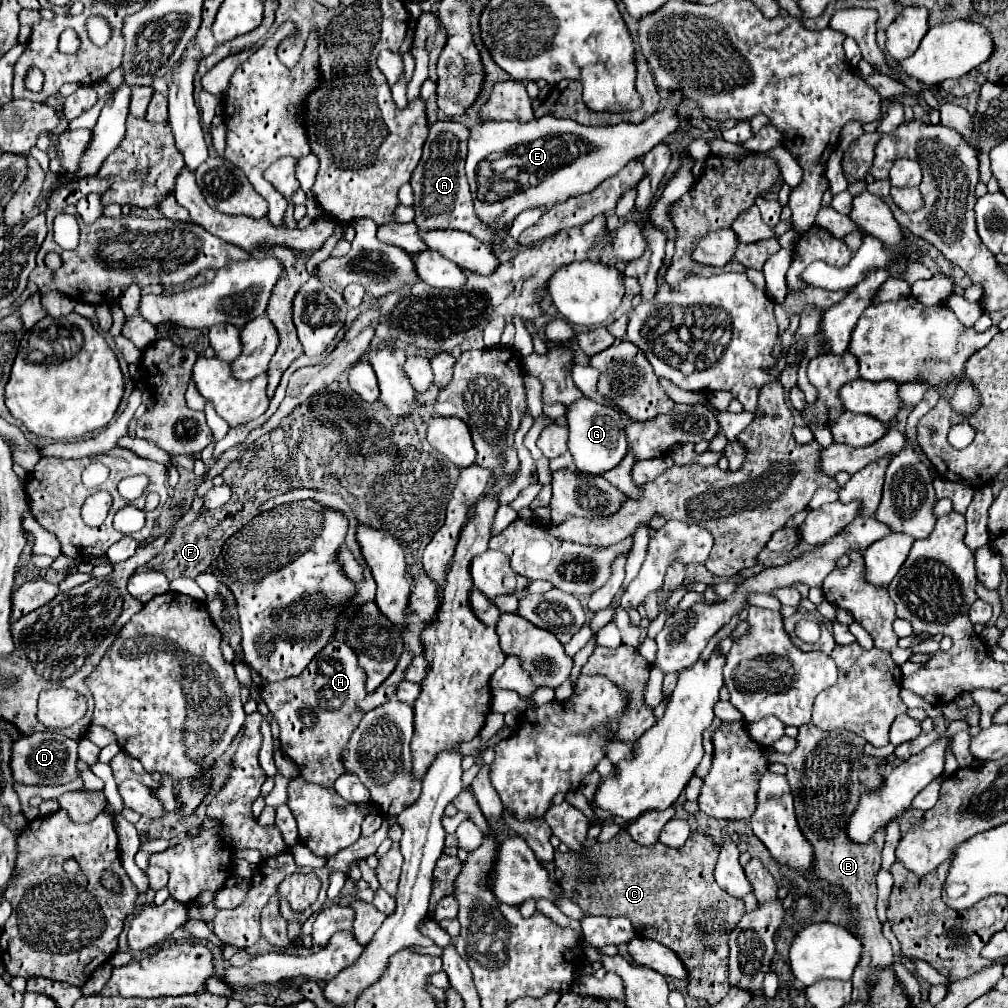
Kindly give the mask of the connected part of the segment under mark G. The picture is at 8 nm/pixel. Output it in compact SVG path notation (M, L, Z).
M578 398L566 408L566 422L570 428L568 450L578 470L586 474L602 474L620 464L620 460L626 454L626 438L624 438L624 422L618 412L598 404L592 398Z

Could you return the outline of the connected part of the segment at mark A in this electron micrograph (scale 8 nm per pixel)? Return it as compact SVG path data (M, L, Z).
M438 120L430 128L430 134L422 148L422 158L410 180L414 190L414 206L412 206L416 214L414 222L422 232L436 230L436 228L462 230L488 244L490 234L494 234L494 230L478 224L478 216L474 214L474 204L466 182L466 172L464 172L466 138L468 138L468 128L460 122Z

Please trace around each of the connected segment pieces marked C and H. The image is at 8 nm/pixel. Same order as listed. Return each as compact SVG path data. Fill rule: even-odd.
M620 830L610 842L588 846L582 854L576 854L576 852L570 852L570 854L556 852L554 864L556 864L556 868L562 870L560 886L562 886L564 894L566 894L574 904L578 904L584 914L594 914L594 916L624 916L624 918L628 918L628 920L632 922L634 930L636 930L640 936L650 938L650 940L656 940L656 942L668 946L670 950L674 950L674 952L678 954L678 958L684 962L686 972L688 972L688 988L686 988L686 990L688 990L688 996L690 996L692 1000L704 1000L706 1004L716 1004L716 1002L720 1002L720 1000L728 994L728 936L730 936L730 932L736 928L736 924L740 922L740 918L744 916L744 902L742 902L740 898L734 898L734 896L726 894L726 892L716 884L716 880L714 880L714 866L716 866L718 854L720 854L720 846L714 844L712 840L708 840L704 834L698 834L698 832L696 832L696 834L690 834L690 838L688 838L688 842L686 842L684 848L674 850L674 848L668 848L668 846L664 846L664 844L660 844L660 842L656 842L654 846L638 846L638 844L630 838L630 834L628 834L626 830ZM584 858L588 858L594 866L598 866L596 878L594 878L592 882L580 880L580 866L584 864Z
M334 640L334 642L328 642L324 646L324 650L320 650L312 658L312 662L306 666L306 670L300 676L286 678L282 682L264 684L260 696L268 704L270 712L276 716L276 720L280 724L282 752L288 754L298 764L300 776L304 776L308 782L314 782L320 786L334 786L336 778L346 772L342 766L342 746L348 742L350 734L354 732L354 726L358 726L358 722L364 716L356 708L356 702L366 698L364 680L366 678L362 676L362 670L358 670L358 666L356 666L354 650L350 650L350 646L346 646L346 642Z

